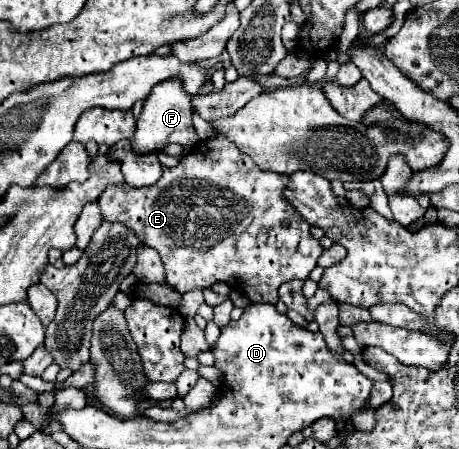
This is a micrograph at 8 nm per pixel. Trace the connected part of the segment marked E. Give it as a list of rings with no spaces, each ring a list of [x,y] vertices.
[[[216,136],[216,138],[210,138],[210,140],[198,142],[186,156],[182,156],[182,160],[178,162],[178,166],[164,168],[162,170],[162,178],[156,184],[152,184],[152,186],[146,186],[146,188],[132,188],[128,184],[108,186],[104,190],[104,194],[100,194],[98,206],[100,206],[100,214],[102,214],[104,222],[120,222],[120,224],[128,226],[140,238],[142,244],[152,246],[160,254],[162,262],[164,262],[164,268],[166,268],[166,284],[172,286],[174,290],[178,290],[178,292],[184,294],[184,292],[190,292],[194,288],[210,288],[214,282],[226,282],[232,290],[236,288],[236,290],[244,292],[250,298],[250,302],[254,302],[254,304],[278,304],[278,288],[284,282],[290,282],[294,278],[306,280],[310,276],[310,272],[316,268],[316,262],[318,262],[320,254],[324,252],[324,248],[320,246],[320,242],[316,238],[312,238],[310,224],[306,220],[302,220],[300,214],[296,214],[296,210],[282,198],[286,182],[288,182],[286,174],[276,174],[276,172],[264,172],[264,170],[260,170],[252,162],[252,158],[248,154],[240,152],[228,138]]]

